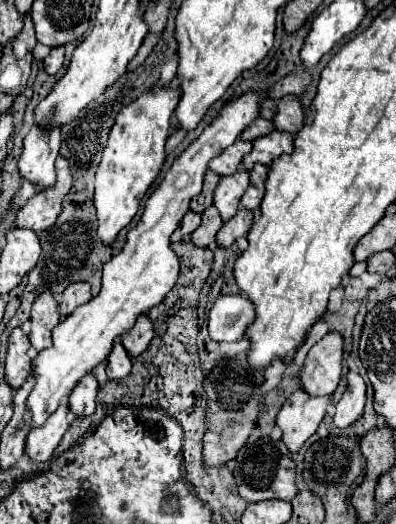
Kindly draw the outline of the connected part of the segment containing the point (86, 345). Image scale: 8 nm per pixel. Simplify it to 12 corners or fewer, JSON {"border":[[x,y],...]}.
{"border":[[227,103],[173,161],[95,299],[33,359],[27,407],[43,425],[113,339],[173,289],[169,237],[213,157],[259,117]]}

